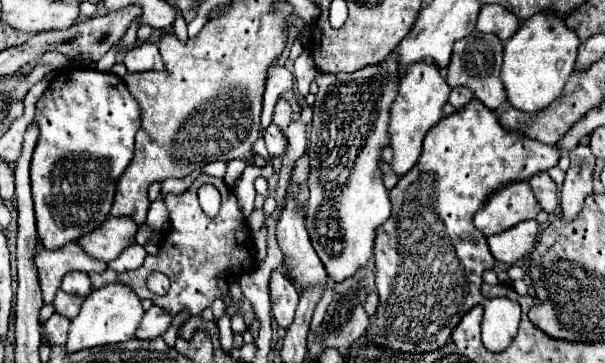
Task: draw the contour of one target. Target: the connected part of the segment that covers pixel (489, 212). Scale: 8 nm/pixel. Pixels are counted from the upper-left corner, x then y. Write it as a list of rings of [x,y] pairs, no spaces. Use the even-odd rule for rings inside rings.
[[[512,181],[490,193],[482,209],[474,215],[474,225],[488,237],[506,231],[520,221],[534,219],[540,209],[528,181]]]

